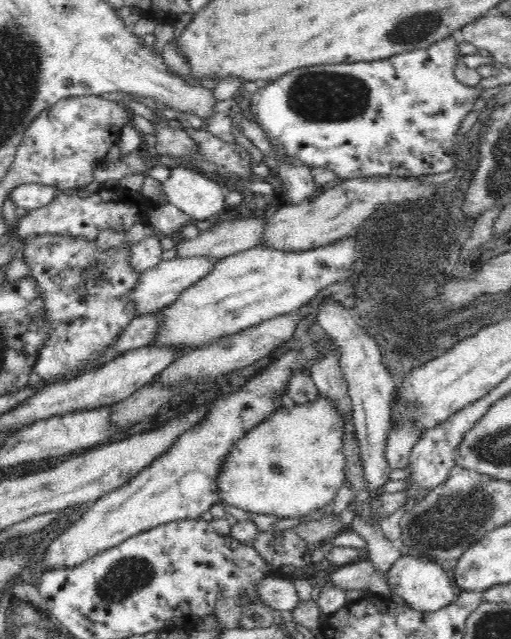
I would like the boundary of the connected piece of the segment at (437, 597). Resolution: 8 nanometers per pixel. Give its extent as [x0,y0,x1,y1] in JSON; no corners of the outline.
[389,556,456,612]

